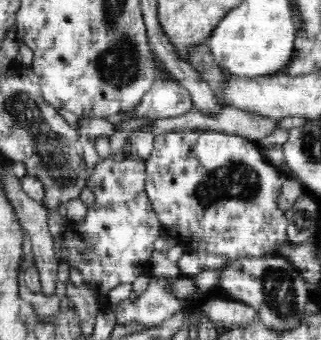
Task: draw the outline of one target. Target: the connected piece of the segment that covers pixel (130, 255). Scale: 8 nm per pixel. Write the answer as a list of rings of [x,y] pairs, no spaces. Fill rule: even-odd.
[[[132,153],[123,161],[101,158],[93,167],[89,182],[86,184],[86,187],[93,191],[95,202],[88,208],[86,216],[81,221],[69,223],[68,230],[63,233],[63,239],[54,241],[53,249],[56,258],[59,260],[61,257],[59,251],[64,247],[67,251],[67,263],[70,267],[77,267],[83,276],[83,287],[89,285],[89,289],[95,293],[98,304],[101,306],[99,312],[108,308],[113,310],[114,304],[106,299],[109,290],[124,282],[135,283],[139,275],[143,275],[150,269],[149,259],[155,251],[153,243],[160,235],[162,225],[146,194],[146,174],[143,174],[143,187],[135,187],[135,175],[141,173],[142,167],[144,163],[135,158]]]

